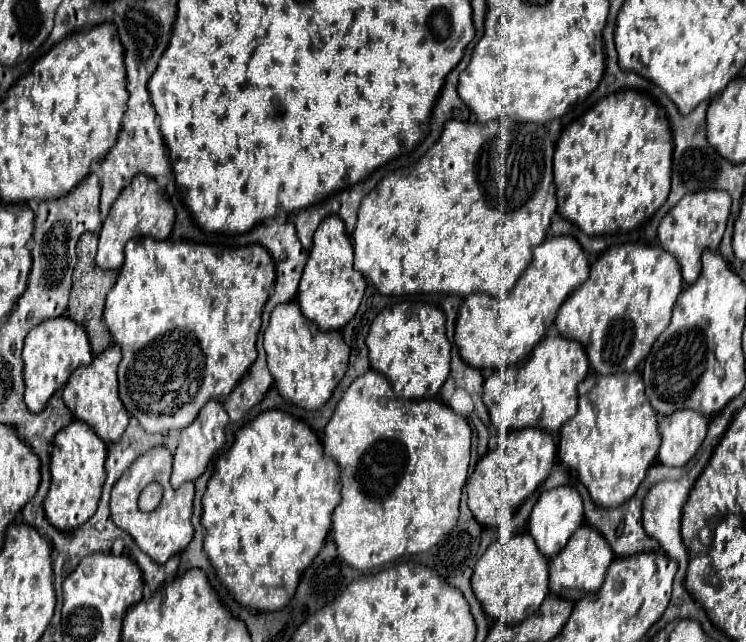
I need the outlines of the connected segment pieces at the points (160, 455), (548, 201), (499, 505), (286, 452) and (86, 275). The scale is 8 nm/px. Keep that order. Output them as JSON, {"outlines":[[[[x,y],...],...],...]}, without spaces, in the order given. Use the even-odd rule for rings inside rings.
{"outlines":[[[[156,446],[154,450],[148,450],[118,478],[118,482],[112,488],[110,496],[110,512],[112,520],[118,528],[128,532],[134,542],[140,546],[142,552],[146,552],[154,562],[164,564],[170,556],[182,552],[188,542],[192,540],[194,528],[192,528],[192,500],[194,500],[194,482],[184,482],[178,490],[172,490],[170,486],[170,472],[172,472],[172,452],[166,446]],[[158,482],[162,486],[162,500],[156,510],[152,512],[142,512],[138,508],[138,496],[140,492],[152,484]]],[[[448,120],[444,124],[442,136],[438,142],[416,162],[410,166],[404,166],[384,178],[376,190],[372,190],[360,204],[358,210],[358,224],[352,234],[354,244],[354,256],[356,256],[356,270],[360,270],[364,276],[370,276],[374,286],[382,294],[412,294],[412,292],[446,292],[446,294],[462,294],[468,296],[472,292],[486,292],[490,296],[504,298],[526,266],[532,262],[532,250],[546,238],[546,230],[550,226],[550,218],[556,212],[556,196],[554,196],[554,180],[552,180],[552,154],[554,154],[554,142],[550,140],[550,134],[544,126],[532,124],[532,122],[510,122],[502,124],[498,120],[490,124],[470,124],[460,120]]],[[[538,428],[526,430],[512,430],[512,432],[498,434],[498,448],[490,450],[484,458],[478,460],[474,474],[470,476],[466,490],[468,490],[468,506],[474,518],[482,526],[498,526],[508,522],[516,508],[544,482],[554,466],[556,458],[556,444],[550,434]]],[[[266,410],[250,422],[248,430],[242,430],[236,436],[230,452],[226,454],[226,460],[216,462],[216,468],[214,468],[210,480],[208,480],[206,494],[202,498],[202,508],[204,508],[202,524],[206,528],[204,550],[206,550],[212,566],[216,568],[218,578],[232,592],[232,596],[236,598],[236,602],[240,606],[254,608],[258,612],[276,612],[276,610],[282,610],[288,604],[288,600],[296,592],[296,586],[300,582],[302,572],[312,564],[312,560],[318,556],[318,552],[322,550],[322,546],[326,542],[326,536],[328,536],[330,526],[332,526],[332,512],[338,506],[338,502],[340,502],[340,470],[338,470],[338,464],[330,456],[324,454],[318,436],[314,434],[314,430],[304,420],[296,420],[294,416],[290,416],[286,412],[280,412],[280,410]]],[[[92,232],[82,234],[80,240],[78,240],[78,246],[76,246],[78,262],[76,262],[76,268],[74,268],[74,282],[72,282],[72,294],[70,294],[70,304],[68,304],[68,316],[88,332],[92,352],[100,354],[112,342],[112,336],[106,330],[102,312],[104,312],[106,294],[114,288],[114,282],[118,280],[118,270],[102,270],[100,266],[96,266],[96,262],[94,262],[96,242],[98,242],[98,236],[92,234]]]]}

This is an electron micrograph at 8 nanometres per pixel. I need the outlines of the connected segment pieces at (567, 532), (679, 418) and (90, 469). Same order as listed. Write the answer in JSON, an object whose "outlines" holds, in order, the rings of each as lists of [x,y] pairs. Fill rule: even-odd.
{"outlines":[[[[558,486],[558,488],[552,488],[552,490],[544,490],[540,494],[538,502],[532,508],[530,522],[528,522],[528,530],[534,536],[536,546],[540,548],[540,552],[544,556],[552,558],[554,554],[558,554],[566,546],[568,538],[572,536],[572,532],[578,526],[582,526],[582,522],[584,522],[582,498],[580,498],[578,490],[572,488],[572,486]]],[[[678,410],[660,418],[658,430],[662,446],[658,450],[660,464],[684,466],[700,448],[706,436],[708,420],[694,410]]],[[[72,420],[66,428],[62,428],[54,436],[52,446],[54,446],[52,460],[50,460],[52,484],[44,500],[44,510],[46,510],[46,518],[54,528],[68,532],[84,524],[96,512],[100,490],[106,478],[106,472],[104,472],[106,444],[98,438],[94,428],[90,428],[80,420]]]]}

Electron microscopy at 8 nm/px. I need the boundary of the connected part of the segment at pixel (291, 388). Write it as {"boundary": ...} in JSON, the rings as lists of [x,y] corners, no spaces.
{"boundary":[[[286,302],[272,310],[270,326],[264,332],[264,348],[268,354],[270,374],[280,394],[306,410],[318,410],[328,402],[334,388],[344,378],[350,356],[350,348],[344,344],[342,334],[326,334],[324,330],[318,330],[314,322],[304,318],[296,302]]]}

